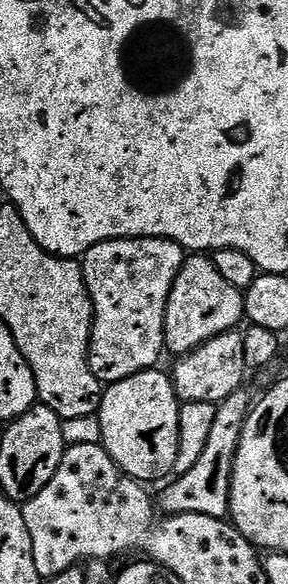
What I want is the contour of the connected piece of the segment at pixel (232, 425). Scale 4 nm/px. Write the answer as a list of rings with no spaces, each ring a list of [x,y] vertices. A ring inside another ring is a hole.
[[[240,389],[233,392],[224,403],[217,406],[217,417],[213,417],[213,430],[209,432],[209,442],[205,444],[205,449],[201,453],[201,457],[197,461],[197,465],[193,465],[193,469],[189,469],[189,473],[172,478],[166,484],[160,495],[157,495],[157,507],[164,516],[169,515],[204,515],[205,517],[213,517],[214,519],[227,519],[231,510],[231,478],[233,477],[233,461],[235,454],[239,448],[239,438],[243,432],[243,426],[247,420],[253,406],[253,398],[247,392],[247,389]]]

